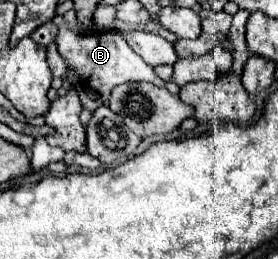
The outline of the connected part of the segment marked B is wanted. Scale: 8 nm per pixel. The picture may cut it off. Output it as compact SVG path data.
M59 30L55 44L57 44L61 58L75 68L75 72L79 74L79 80L85 86L93 88L101 96L103 104L107 104L107 96L109 96L111 88L119 86L123 82L151 82L155 86L163 86L163 80L153 72L153 68L149 64L145 64L141 60L141 56L137 56L129 48L129 44L123 40L123 36L115 30L113 32L95 32L89 36L81 36L71 30Z

